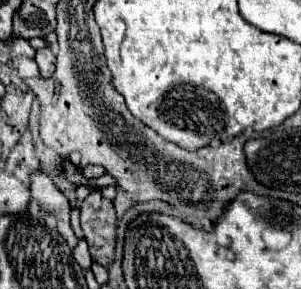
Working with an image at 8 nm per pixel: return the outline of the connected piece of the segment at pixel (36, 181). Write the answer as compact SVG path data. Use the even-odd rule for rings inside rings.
M44 172L32 174L32 186L30 186L32 198L36 198L42 206L44 216L56 218L56 230L64 236L70 248L76 248L78 238L74 236L70 228L70 206L68 198L52 184L52 180Z

